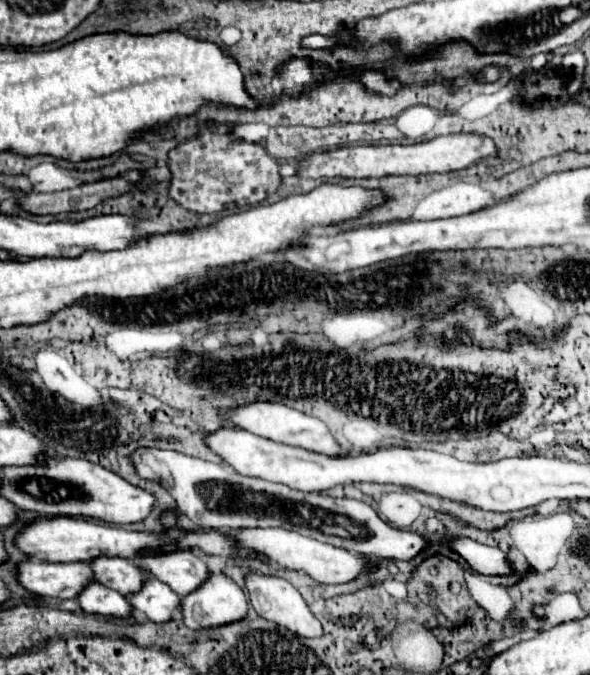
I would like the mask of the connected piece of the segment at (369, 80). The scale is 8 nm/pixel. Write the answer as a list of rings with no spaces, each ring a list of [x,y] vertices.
[[[367,71],[363,75],[363,83],[367,89],[375,93],[395,93],[395,89],[399,89],[399,81],[389,81],[381,73],[375,73],[375,71]]]

